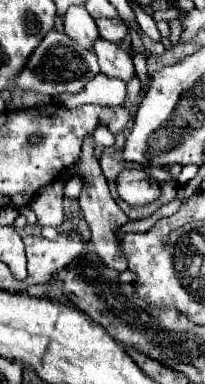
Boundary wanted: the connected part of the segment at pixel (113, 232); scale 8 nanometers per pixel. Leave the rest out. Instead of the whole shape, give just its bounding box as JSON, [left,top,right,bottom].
[70,134,128,272]

